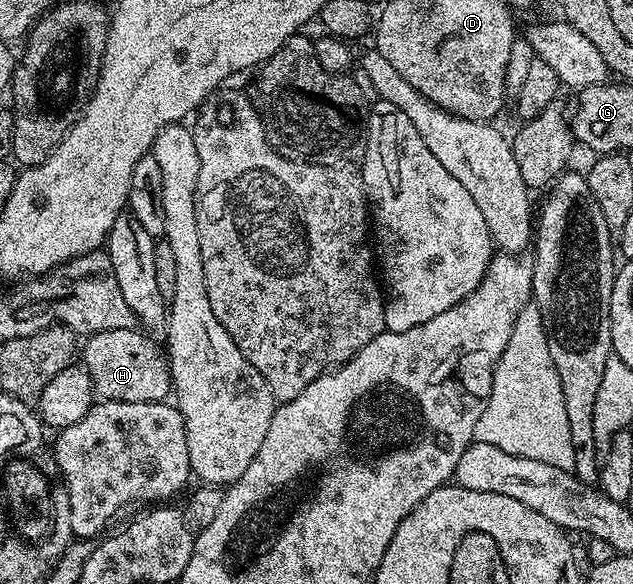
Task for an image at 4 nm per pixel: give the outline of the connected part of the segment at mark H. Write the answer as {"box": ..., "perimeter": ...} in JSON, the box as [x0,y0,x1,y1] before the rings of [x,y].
{"box":[82,328,173,402],"perimeter":[[[136,328],[106,330],[87,337],[82,344],[82,367],[92,380],[92,391],[100,400],[154,402],[169,399],[173,391],[168,357],[143,331]]]}

